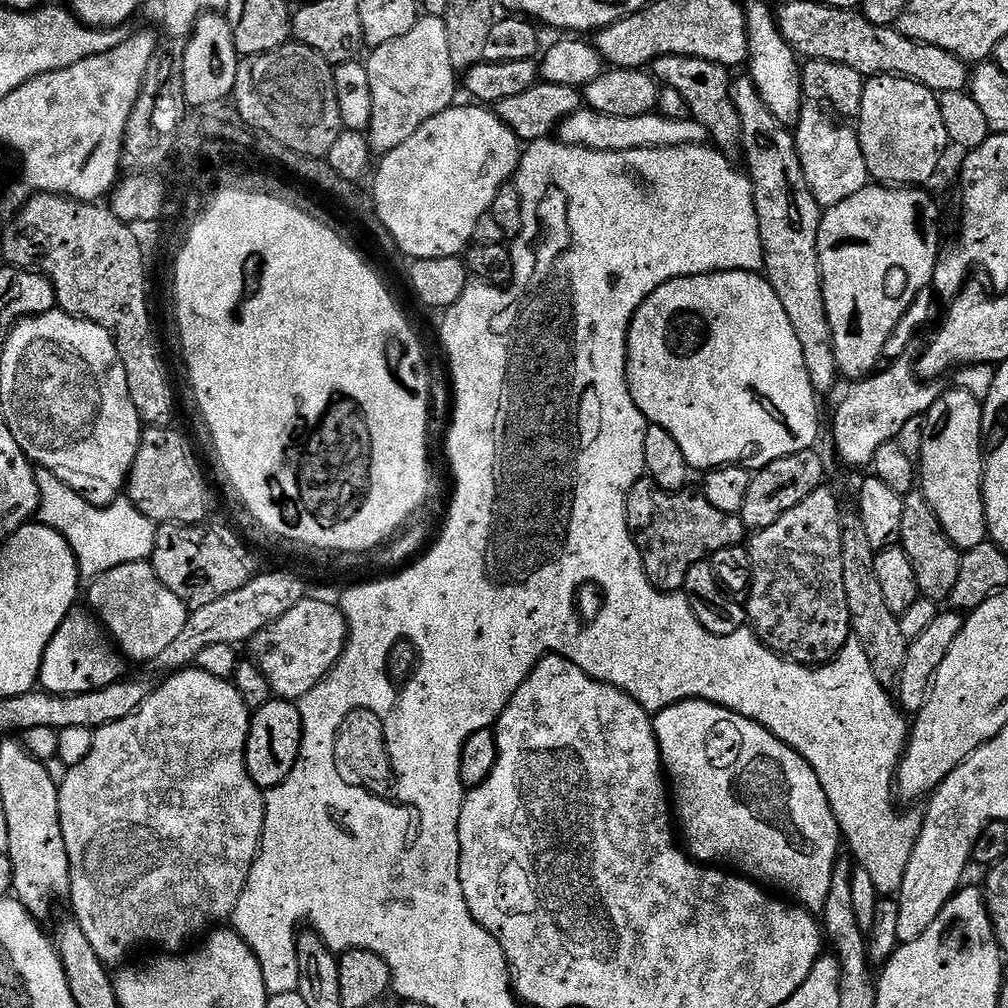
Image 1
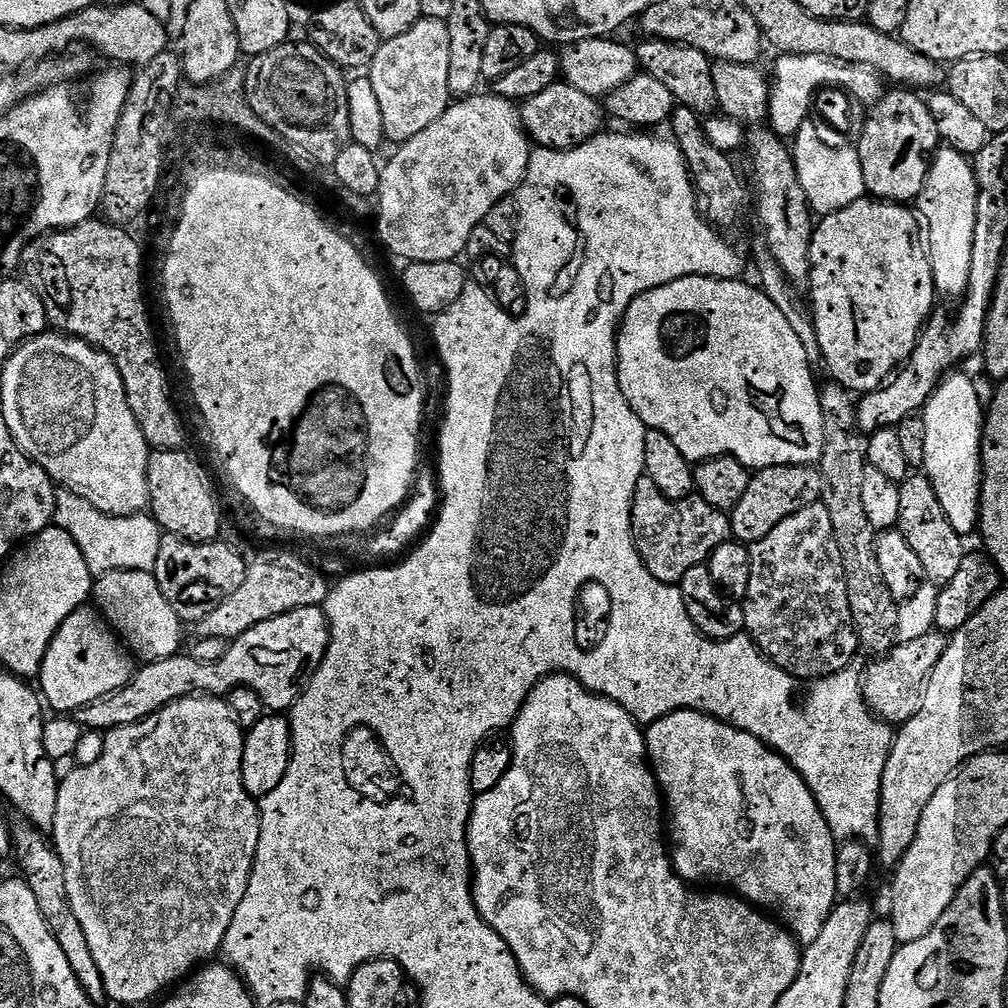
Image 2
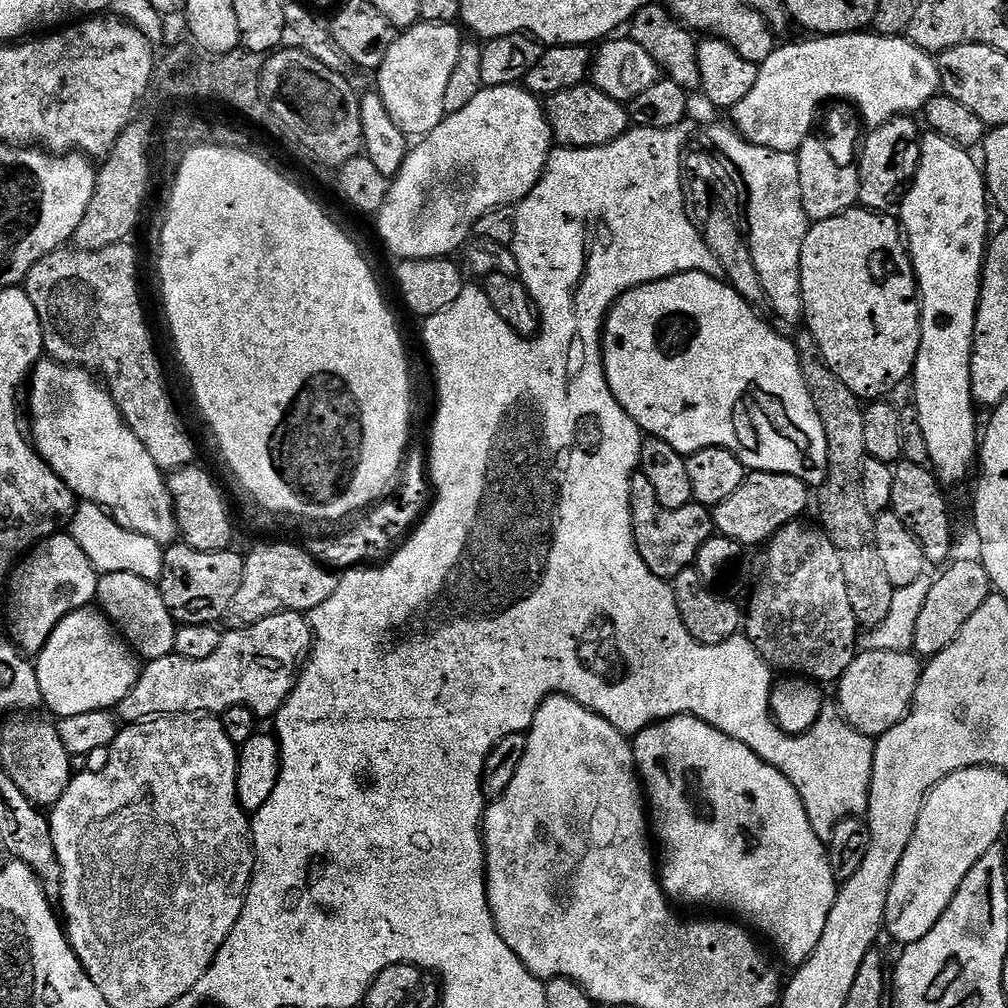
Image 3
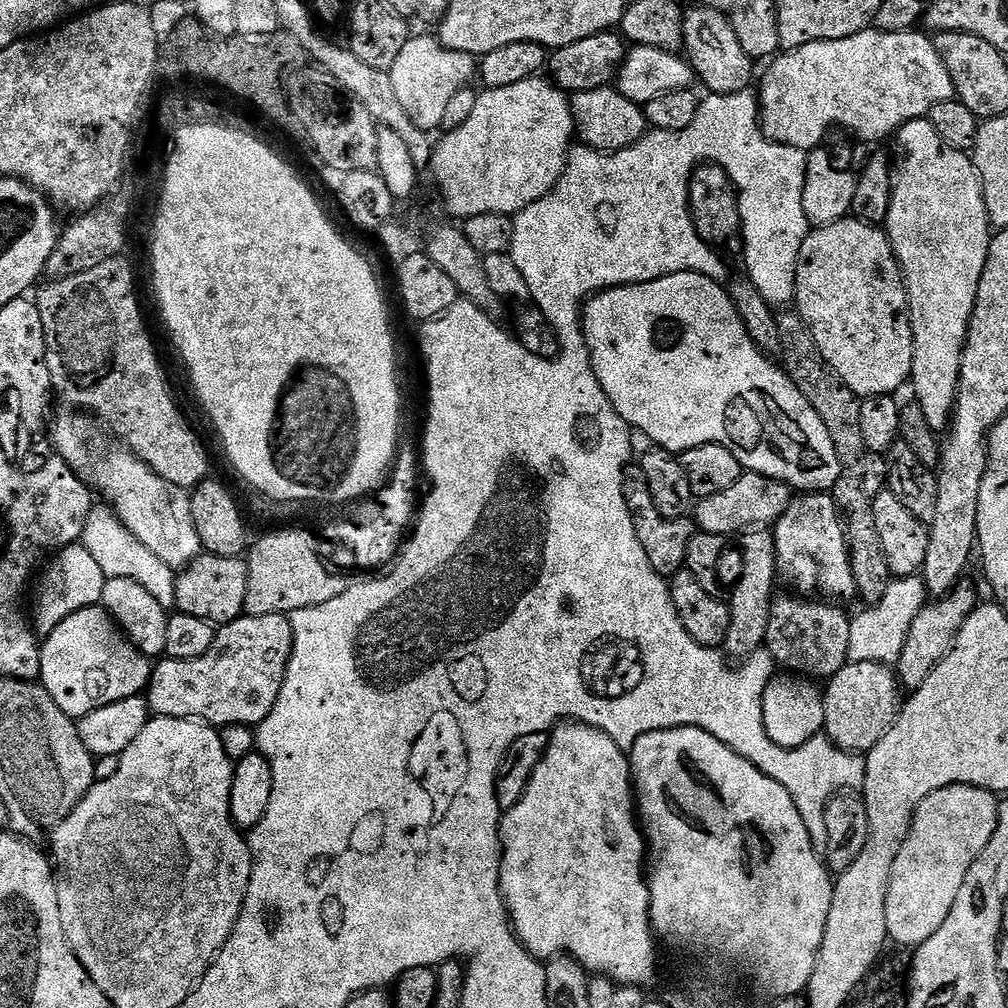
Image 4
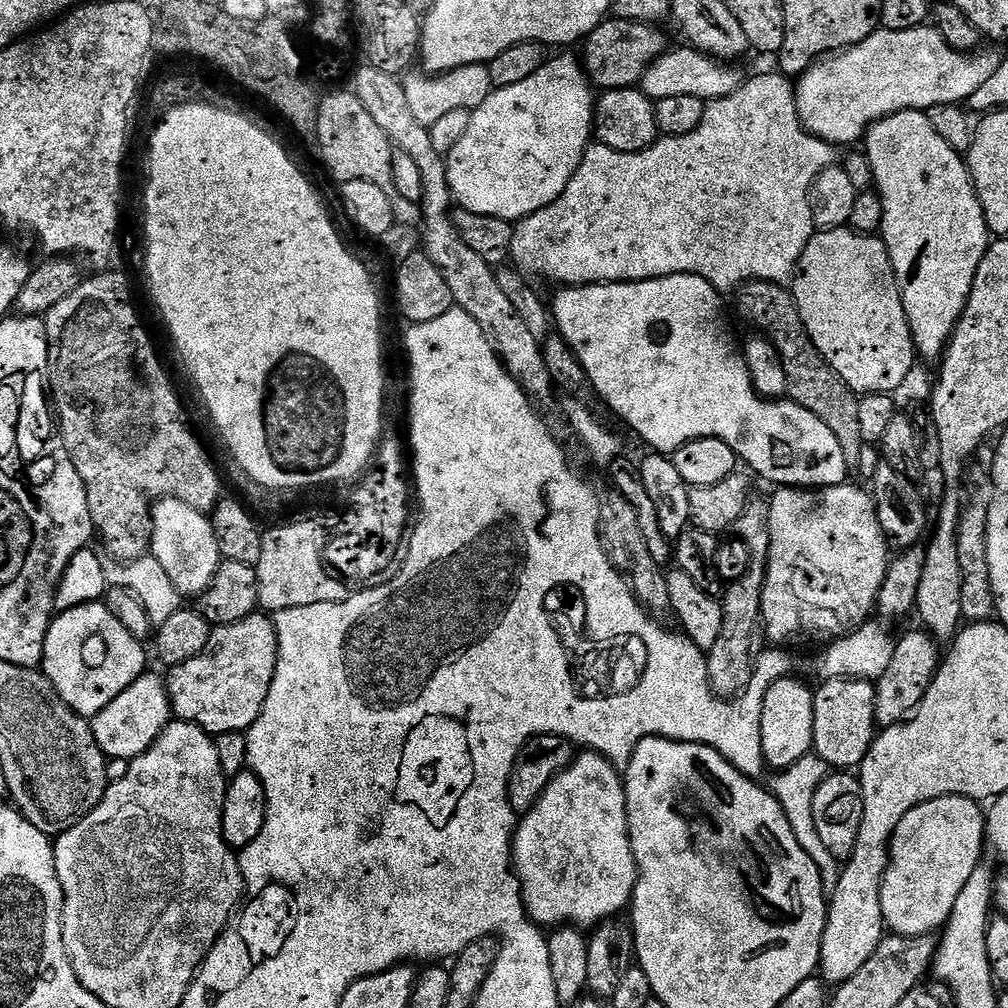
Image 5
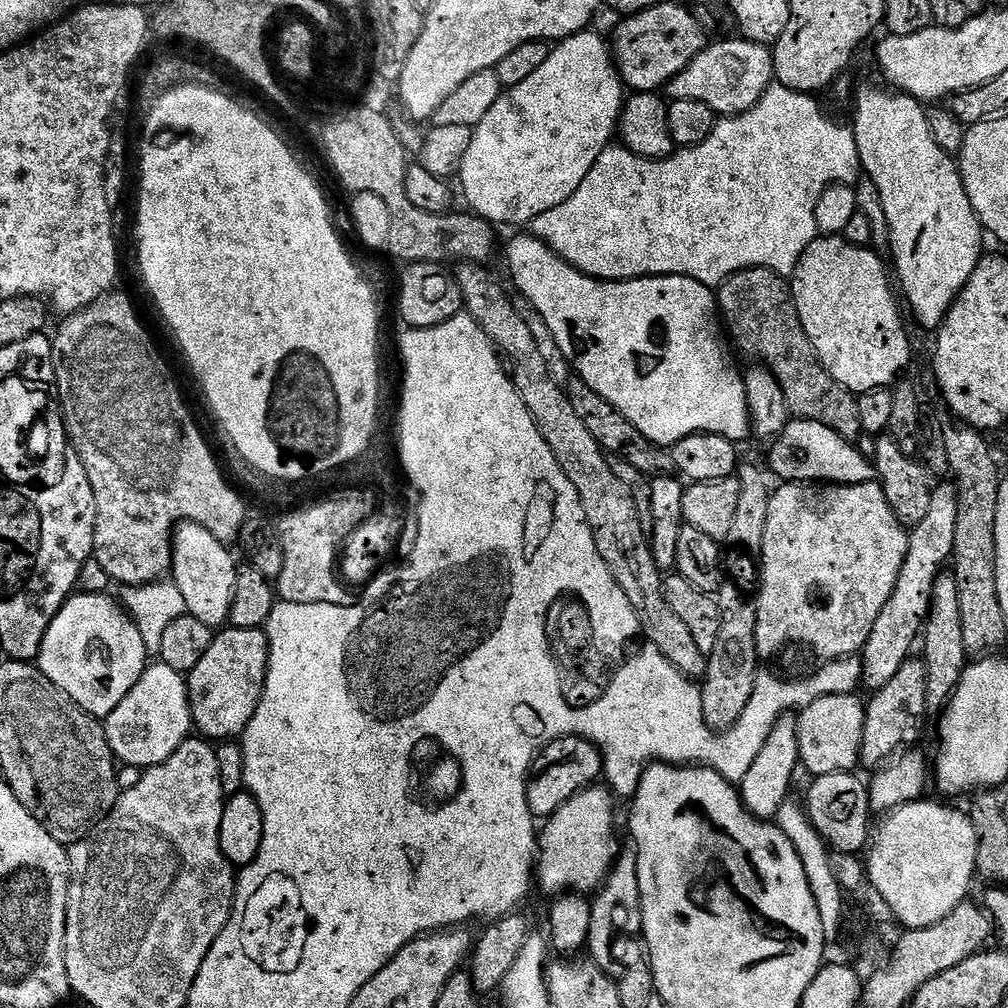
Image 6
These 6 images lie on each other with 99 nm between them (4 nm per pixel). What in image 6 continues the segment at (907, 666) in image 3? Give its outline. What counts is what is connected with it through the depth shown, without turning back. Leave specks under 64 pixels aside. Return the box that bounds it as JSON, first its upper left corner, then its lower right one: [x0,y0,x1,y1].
[798,692,865,777]

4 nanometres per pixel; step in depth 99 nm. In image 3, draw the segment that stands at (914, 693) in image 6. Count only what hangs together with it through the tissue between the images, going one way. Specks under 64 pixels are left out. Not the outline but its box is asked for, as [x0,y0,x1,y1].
[911,559,994,658]

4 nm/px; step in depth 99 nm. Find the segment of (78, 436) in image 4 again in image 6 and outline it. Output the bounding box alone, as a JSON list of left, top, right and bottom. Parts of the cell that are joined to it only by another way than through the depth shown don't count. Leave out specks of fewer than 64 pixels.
[170,523,238,628]

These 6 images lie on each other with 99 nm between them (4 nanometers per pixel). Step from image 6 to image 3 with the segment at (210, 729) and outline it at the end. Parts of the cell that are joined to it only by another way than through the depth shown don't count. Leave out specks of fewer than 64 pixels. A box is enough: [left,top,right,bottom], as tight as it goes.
[114,612,312,725]

